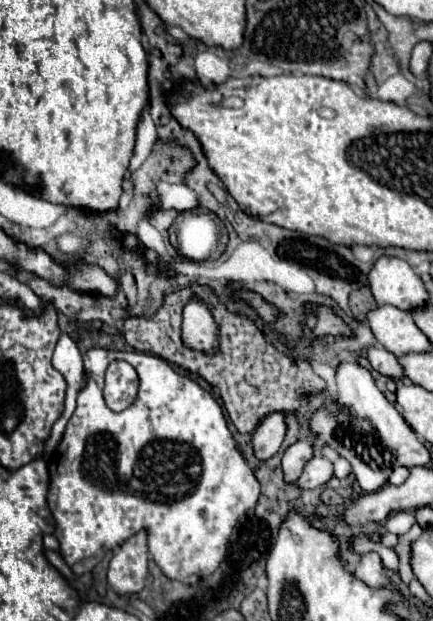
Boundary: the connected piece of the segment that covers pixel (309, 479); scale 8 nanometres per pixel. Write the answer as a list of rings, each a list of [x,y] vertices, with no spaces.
[[[314,457],[306,463],[302,477],[298,479],[298,487],[302,489],[316,489],[326,485],[334,475],[334,465],[330,459],[324,457]]]

